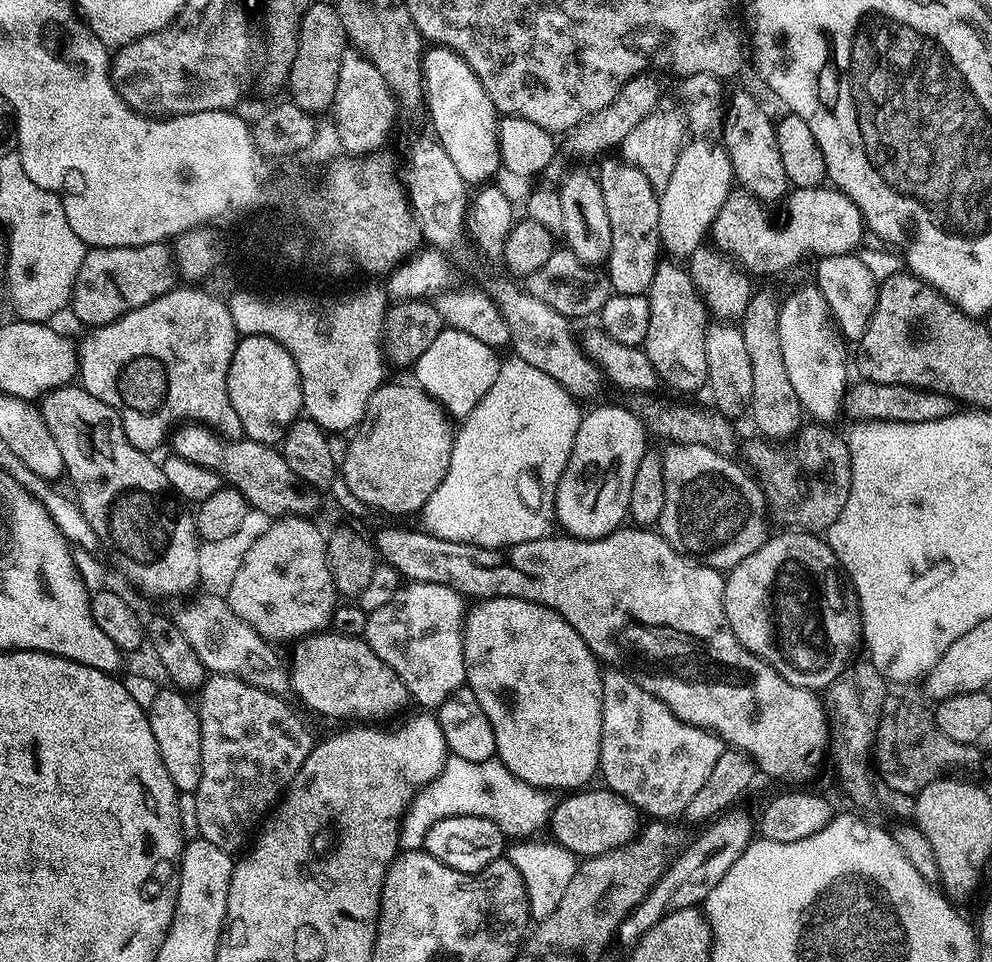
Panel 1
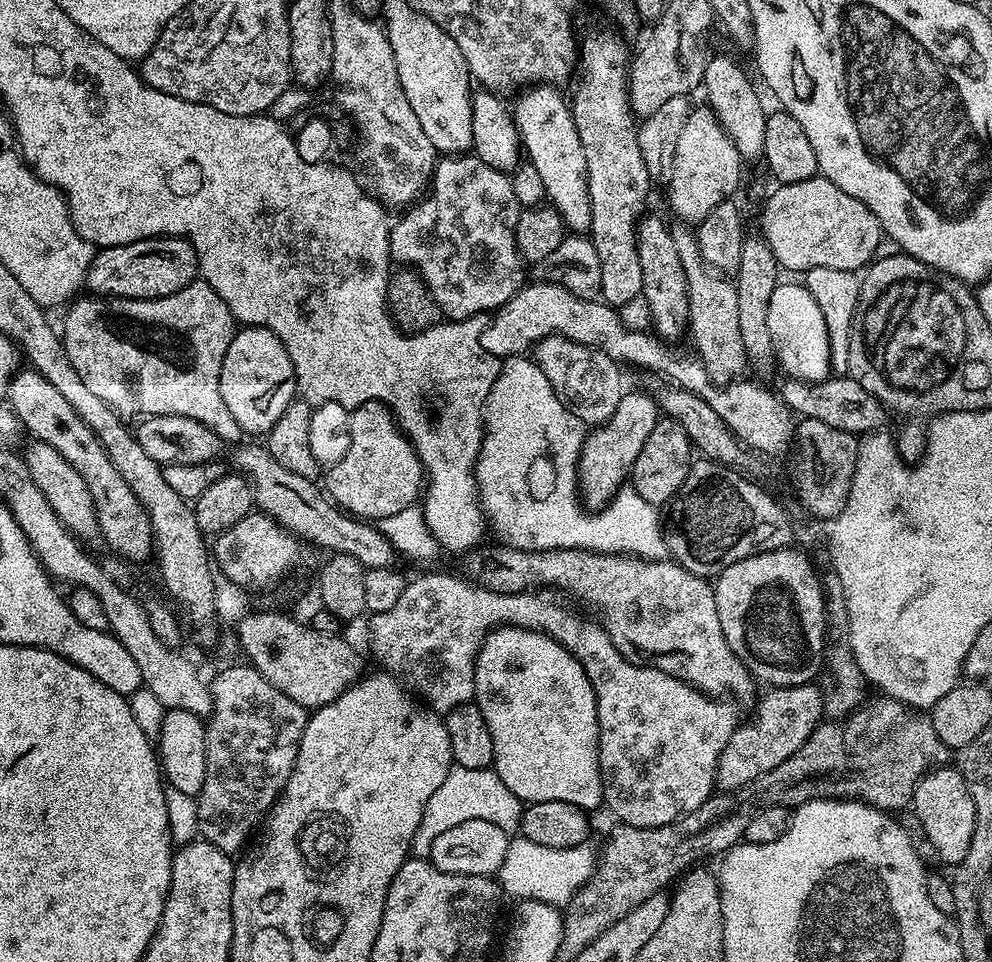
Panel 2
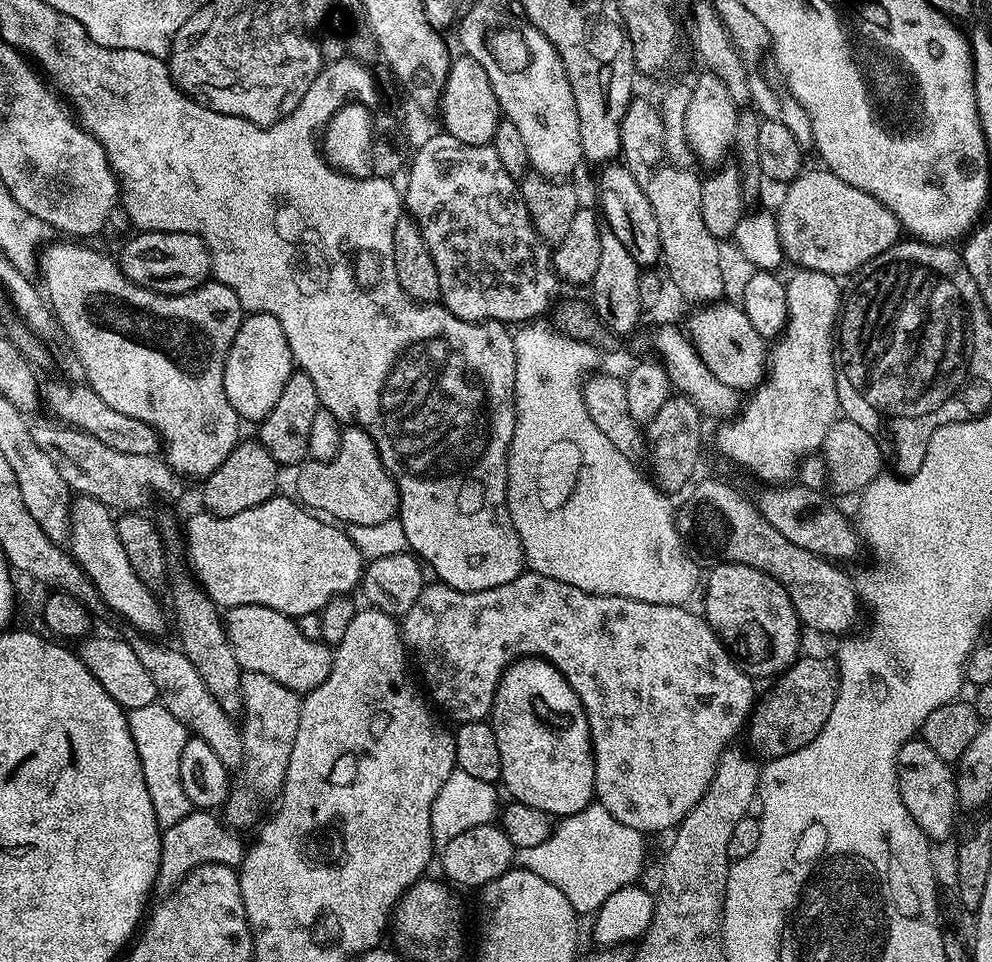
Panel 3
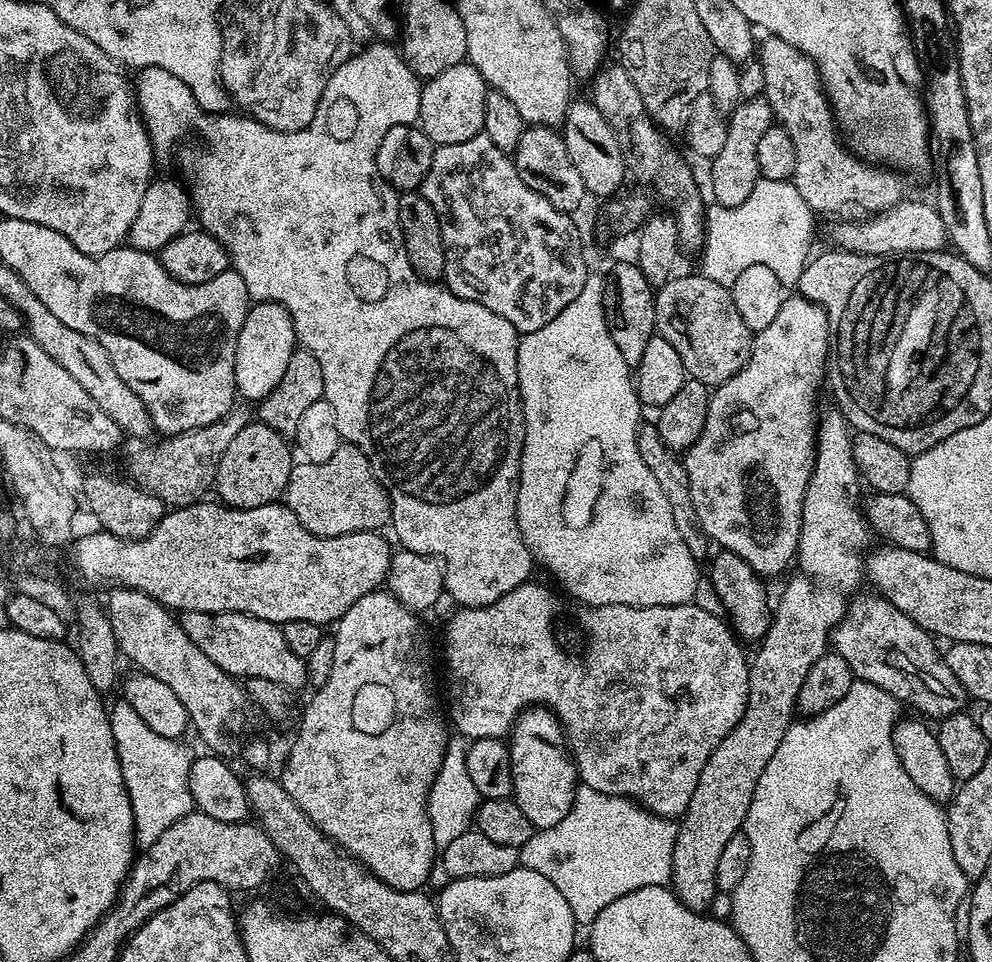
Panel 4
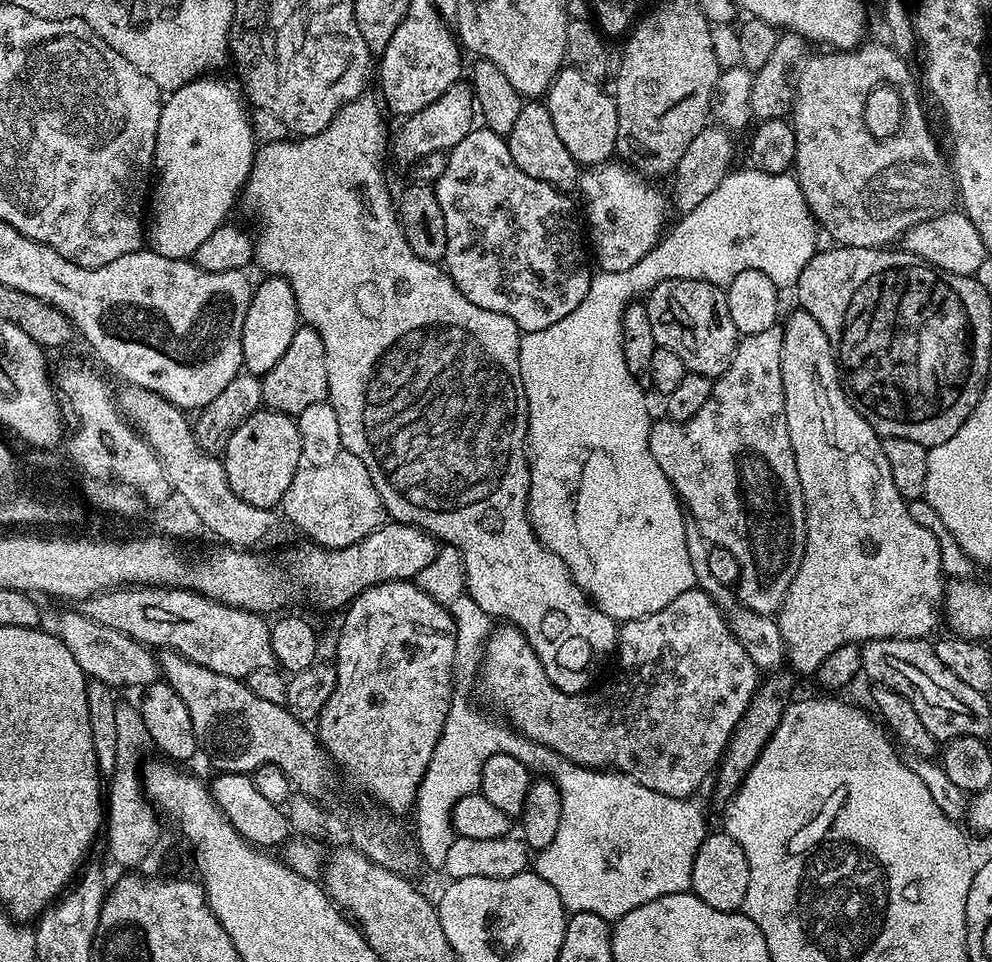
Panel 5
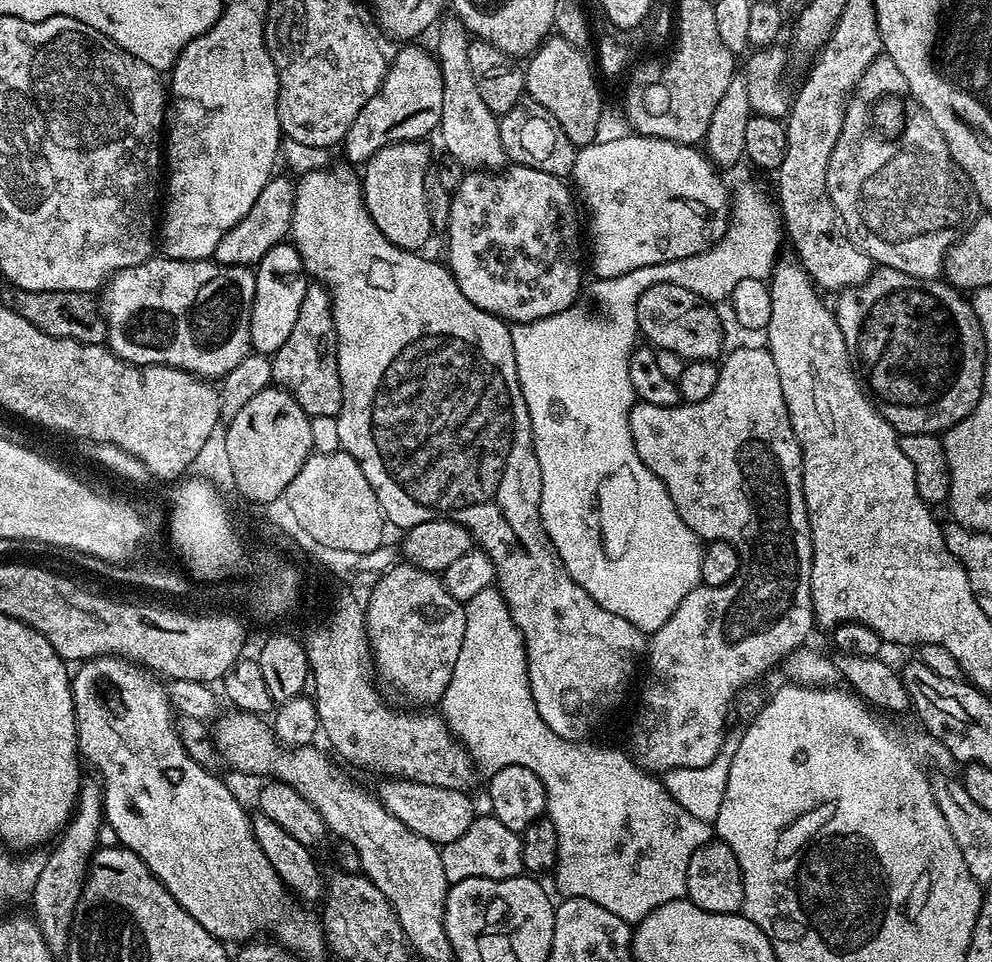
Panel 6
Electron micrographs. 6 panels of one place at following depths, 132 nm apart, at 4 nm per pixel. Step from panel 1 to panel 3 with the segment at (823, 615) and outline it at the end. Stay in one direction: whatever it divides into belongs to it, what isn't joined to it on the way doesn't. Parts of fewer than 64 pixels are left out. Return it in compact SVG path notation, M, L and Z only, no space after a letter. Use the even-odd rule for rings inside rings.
M717 563L713 568L702 588L702 615L708 625L753 677L787 673L802 652L802 625L784 587L770 574L745 564Z

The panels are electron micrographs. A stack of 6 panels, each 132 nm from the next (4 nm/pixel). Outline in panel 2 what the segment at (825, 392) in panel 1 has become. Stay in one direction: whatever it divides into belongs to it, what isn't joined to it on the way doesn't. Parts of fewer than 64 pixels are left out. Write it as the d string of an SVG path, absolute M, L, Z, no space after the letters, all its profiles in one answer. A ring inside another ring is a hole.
M777 283L774 294L766 306L766 323L770 325L770 338L775 359L785 368L787 375L806 383L822 383L832 372L832 351L826 330L826 318L814 302L814 294L803 283Z

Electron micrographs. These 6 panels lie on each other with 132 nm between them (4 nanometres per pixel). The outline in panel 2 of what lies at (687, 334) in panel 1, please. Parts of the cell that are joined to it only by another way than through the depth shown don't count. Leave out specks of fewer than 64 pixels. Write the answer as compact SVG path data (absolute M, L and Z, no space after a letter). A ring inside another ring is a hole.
M651 214L645 215L636 226L638 262L642 265L642 294L650 302L652 328L660 339L675 342L689 331L686 273L671 237L672 228Z

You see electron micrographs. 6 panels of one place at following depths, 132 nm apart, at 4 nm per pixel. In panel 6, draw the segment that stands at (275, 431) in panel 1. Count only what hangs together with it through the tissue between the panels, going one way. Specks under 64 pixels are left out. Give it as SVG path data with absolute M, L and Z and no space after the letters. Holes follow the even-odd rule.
M290 242L274 246L254 265L256 289L250 314L250 342L252 351L271 354L277 352L294 331L294 321L298 319L298 309L306 294L310 277L304 271L304 263L298 250Z

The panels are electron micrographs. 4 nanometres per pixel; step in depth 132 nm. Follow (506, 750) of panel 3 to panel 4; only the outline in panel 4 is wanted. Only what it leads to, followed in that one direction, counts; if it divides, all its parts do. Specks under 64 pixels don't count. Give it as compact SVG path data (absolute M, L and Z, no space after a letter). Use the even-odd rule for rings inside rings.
M543 706L525 708L514 722L507 745L510 770L514 774L511 799L515 800L518 810L530 818L533 829L558 826L558 822L570 814L578 787L576 763L572 761L560 721Z

